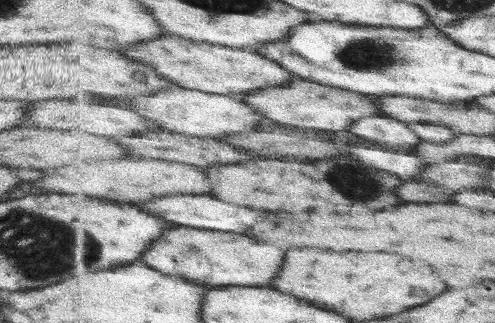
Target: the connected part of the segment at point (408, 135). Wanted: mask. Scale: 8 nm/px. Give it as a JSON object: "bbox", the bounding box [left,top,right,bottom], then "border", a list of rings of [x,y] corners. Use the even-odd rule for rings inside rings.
{"bbox":[349,115,426,151],"border":[[[387,115],[371,116],[355,122],[349,131],[365,137],[370,144],[393,150],[411,151],[426,140],[409,123]]]}

